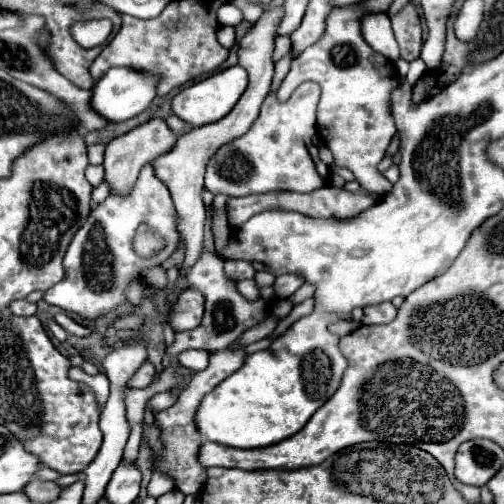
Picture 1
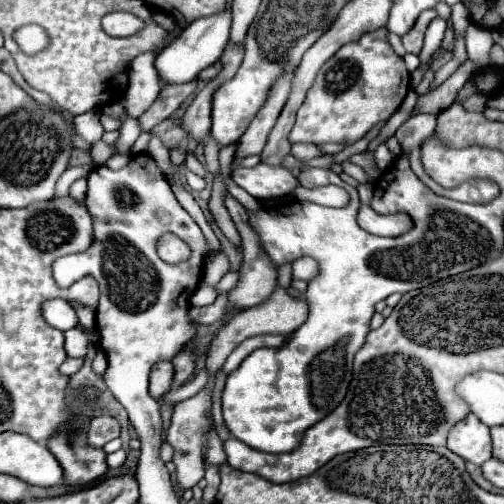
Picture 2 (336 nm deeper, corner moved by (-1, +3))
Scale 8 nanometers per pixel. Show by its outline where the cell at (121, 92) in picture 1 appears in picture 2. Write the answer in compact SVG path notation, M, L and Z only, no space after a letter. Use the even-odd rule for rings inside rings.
M225 9L221 13L209 15L209 17L201 17L195 19L193 23L189 23L179 37L175 37L175 41L171 41L163 53L157 57L155 67L159 73L159 79L165 81L167 85L177 85L177 83L189 83L193 79L197 79L199 71L217 63L223 49L229 43L229 27L231 27L231 9Z

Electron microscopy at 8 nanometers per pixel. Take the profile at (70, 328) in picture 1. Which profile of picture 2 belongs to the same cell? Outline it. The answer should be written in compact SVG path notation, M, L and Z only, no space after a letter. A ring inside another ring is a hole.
M79 327L69 329L65 333L65 351L67 351L67 357L85 357L89 341L95 341L95 335L91 331L83 331Z

